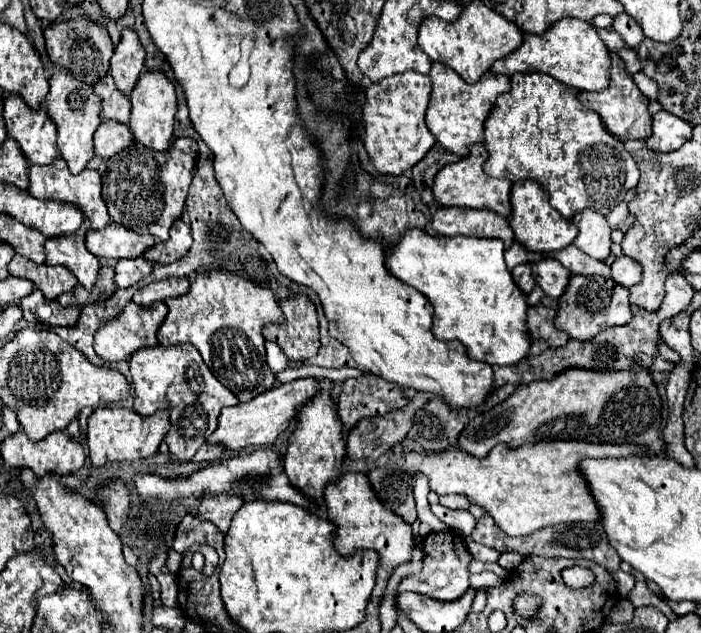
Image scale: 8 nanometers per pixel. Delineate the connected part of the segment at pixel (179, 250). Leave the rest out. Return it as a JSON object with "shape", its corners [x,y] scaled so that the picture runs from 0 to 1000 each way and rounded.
{"shape":[[[255,343],[250,346],[250,355],[244,359],[241,378],[227,390],[227,400],[207,400],[207,409],[227,412],[227,415],[247,415],[270,397],[272,384],[275,384],[272,355],[261,349],[261,343]]]}

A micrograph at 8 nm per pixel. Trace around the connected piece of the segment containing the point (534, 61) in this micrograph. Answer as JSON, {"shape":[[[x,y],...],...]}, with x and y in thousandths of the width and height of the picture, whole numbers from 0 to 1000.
{"shape":[[[803,30],[786,39],[780,52],[772,55],[746,55],[746,68],[729,87],[718,90],[703,100],[700,112],[729,122],[732,115],[755,115],[769,112],[780,115],[789,125],[820,137],[820,141],[863,141],[869,131],[869,81],[854,62],[846,39],[826,33],[826,30]]]}

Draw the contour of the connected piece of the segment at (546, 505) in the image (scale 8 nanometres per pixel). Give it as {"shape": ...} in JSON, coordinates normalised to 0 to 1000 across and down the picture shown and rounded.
{"shape":[[[789,697],[789,700],[769,700],[769,703],[746,703],[740,709],[723,709],[723,703],[706,703],[692,725],[680,725],[666,719],[655,709],[629,712],[629,716],[581,716],[572,725],[572,735],[581,747],[603,747],[612,757],[615,776],[623,782],[638,779],[658,779],[666,782],[672,795],[689,801],[706,826],[729,848],[755,845],[780,829],[797,826],[826,826],[826,823],[854,823],[857,804],[852,791],[843,785],[843,773],[837,757],[826,744],[829,725],[863,725],[863,722],[894,722],[894,719],[923,719],[923,706],[917,703],[866,703],[866,700],[829,700],[829,697]]]}

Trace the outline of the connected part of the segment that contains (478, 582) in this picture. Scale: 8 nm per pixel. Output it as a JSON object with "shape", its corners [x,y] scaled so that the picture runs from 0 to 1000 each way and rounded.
{"shape":[[[686,905],[686,908],[672,908],[672,927],[678,930],[692,930],[692,927],[706,927],[712,924],[718,915],[706,905]]]}

